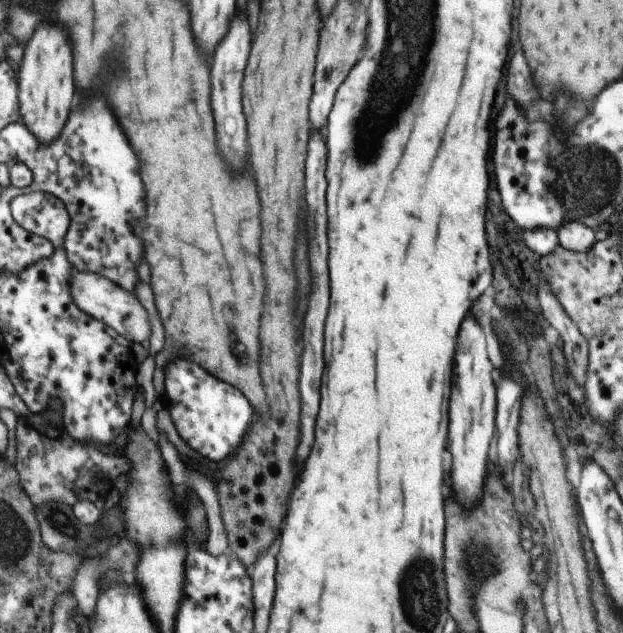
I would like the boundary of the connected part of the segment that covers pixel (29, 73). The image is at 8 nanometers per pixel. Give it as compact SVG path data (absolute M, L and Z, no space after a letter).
M44 24L44 28L36 32L36 40L24 46L24 58L21 58L18 66L19 105L23 115L21 122L35 133L42 144L50 144L58 138L64 122L68 120L76 94L72 78L72 48L66 30L58 24Z

